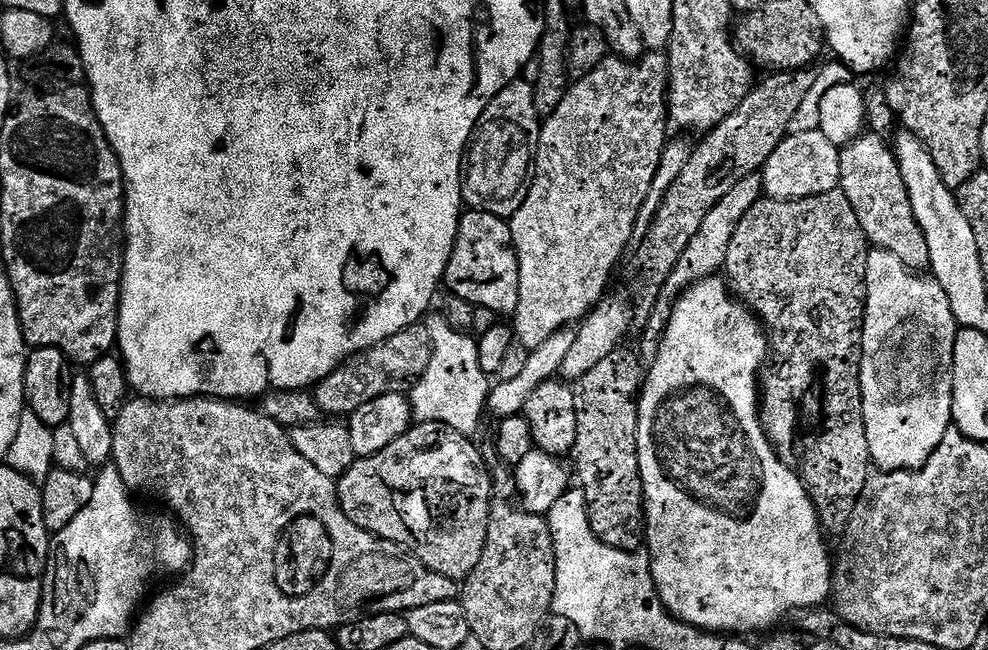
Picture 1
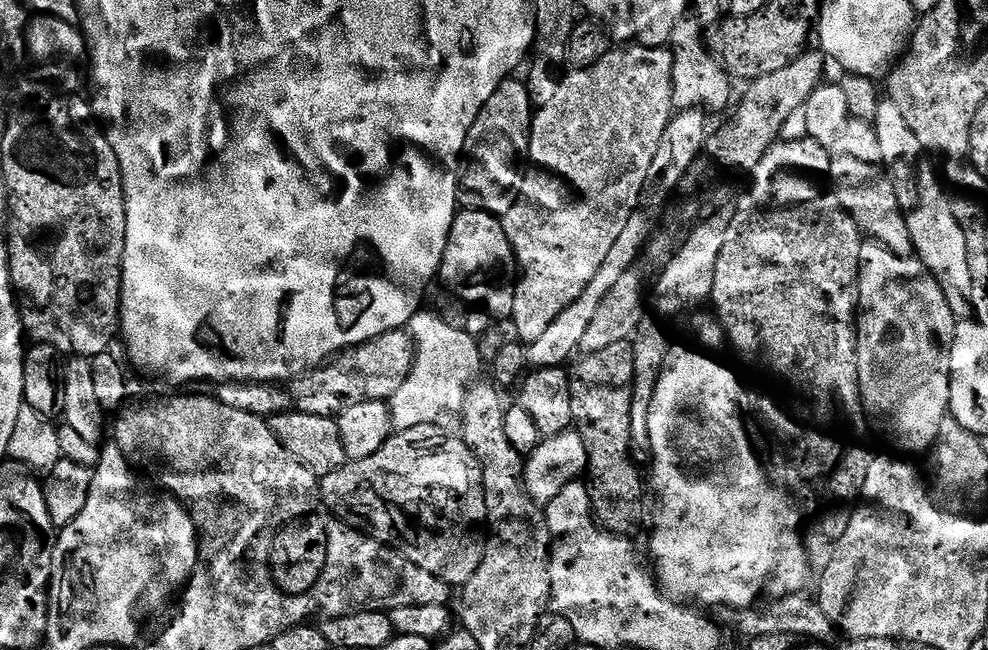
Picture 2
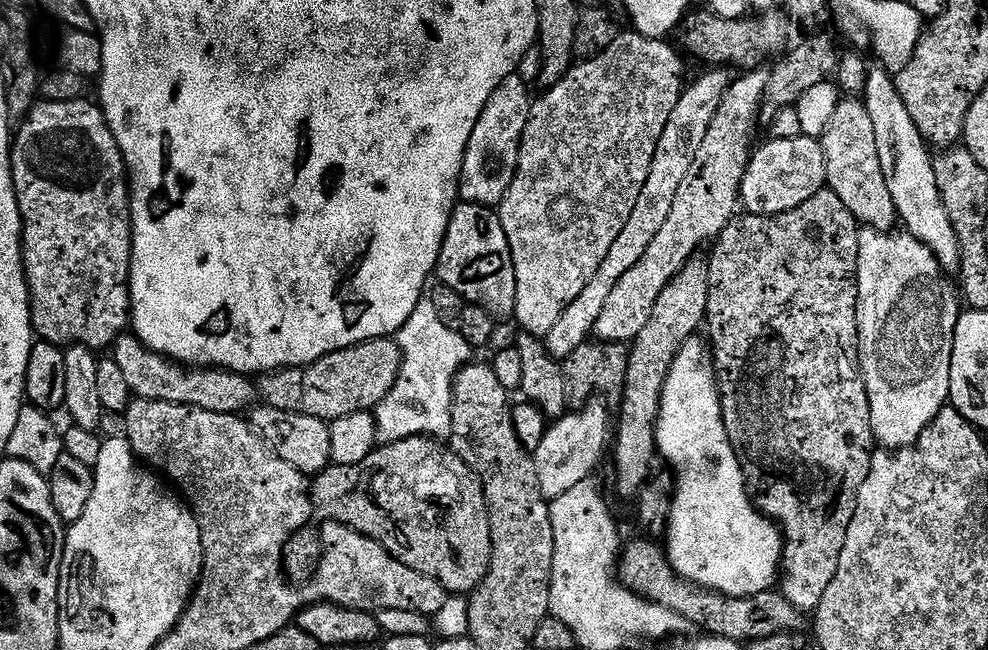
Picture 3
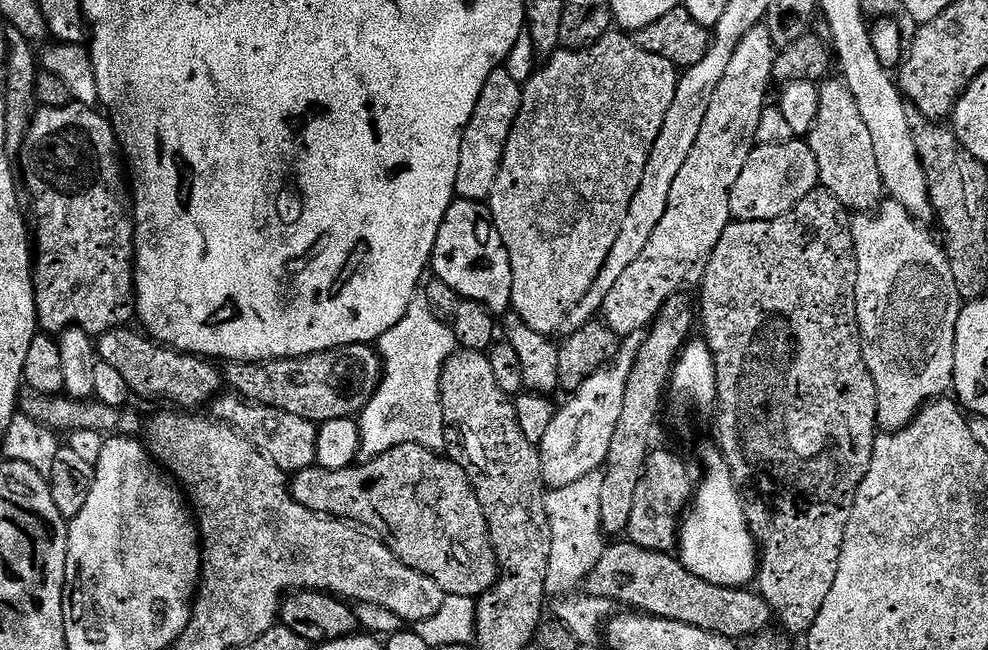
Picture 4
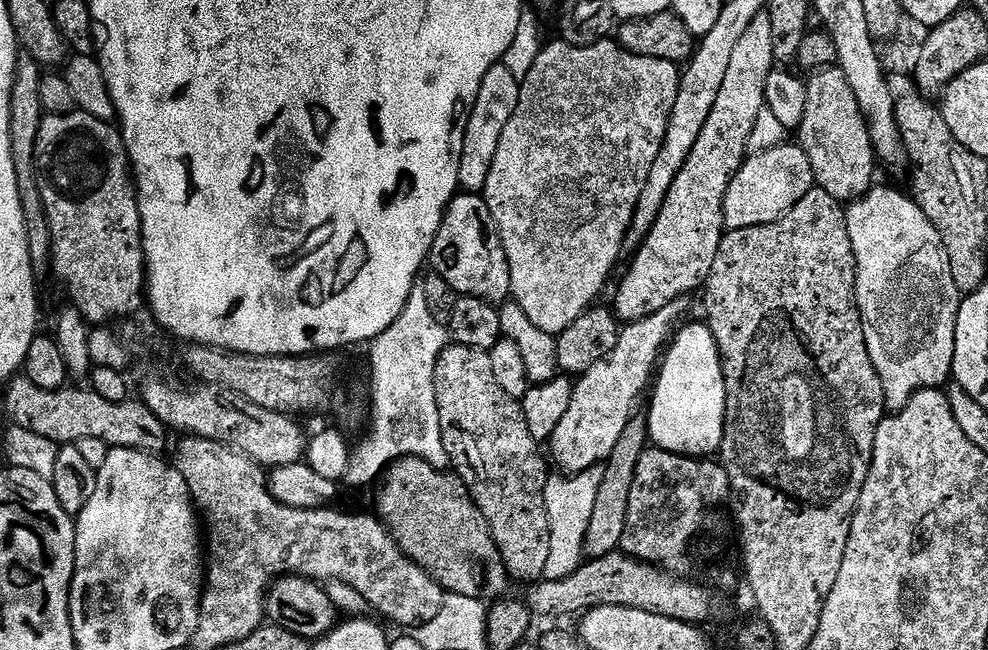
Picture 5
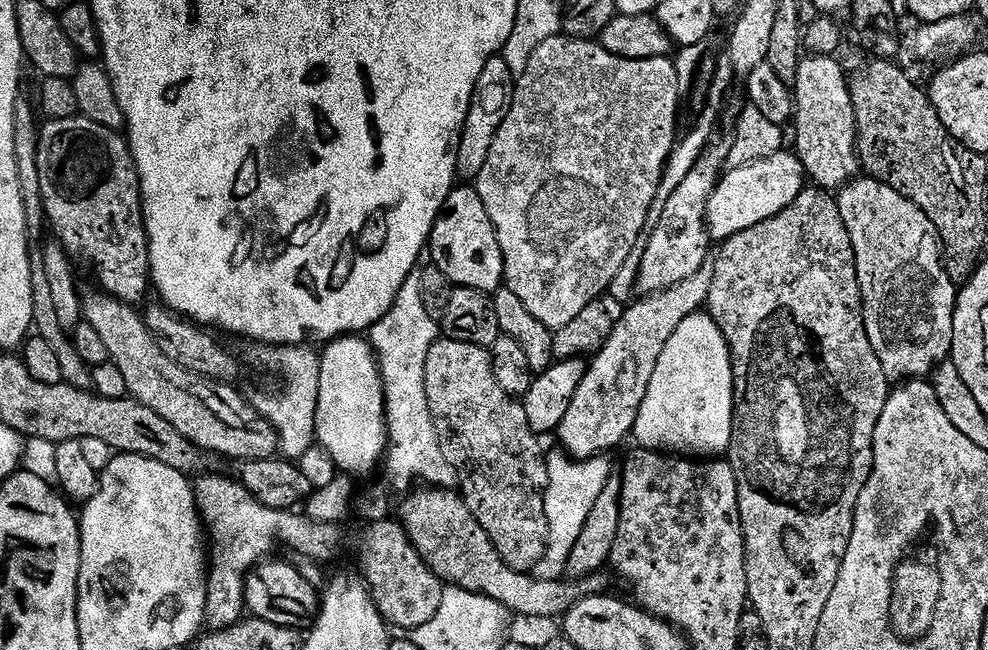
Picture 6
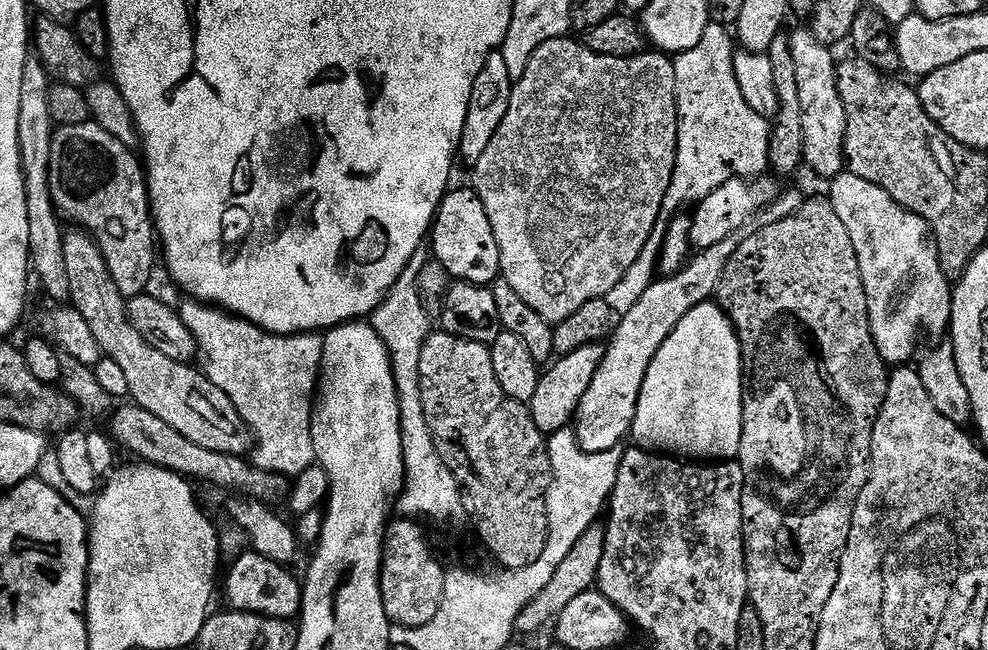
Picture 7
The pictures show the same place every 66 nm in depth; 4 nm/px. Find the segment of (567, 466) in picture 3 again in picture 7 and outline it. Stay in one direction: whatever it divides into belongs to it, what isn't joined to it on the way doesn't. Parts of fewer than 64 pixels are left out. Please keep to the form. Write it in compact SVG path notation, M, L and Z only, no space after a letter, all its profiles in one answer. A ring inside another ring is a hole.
M785 189L774 203L768 204L745 226L722 238L717 245L693 255L679 271L659 277L660 280L652 283L639 296L622 320L617 321L607 341L602 366L598 366L594 382L590 382L590 390L582 394L582 402L576 411L574 431L584 452L605 452L621 447L625 443L623 440L629 439L634 414L638 410L638 398L642 394L642 382L646 382L646 370L650 370L654 354L662 350L662 342L674 334L675 326L690 310L707 303L715 295L721 276L740 244L763 228L792 217L805 202L806 198L800 191Z

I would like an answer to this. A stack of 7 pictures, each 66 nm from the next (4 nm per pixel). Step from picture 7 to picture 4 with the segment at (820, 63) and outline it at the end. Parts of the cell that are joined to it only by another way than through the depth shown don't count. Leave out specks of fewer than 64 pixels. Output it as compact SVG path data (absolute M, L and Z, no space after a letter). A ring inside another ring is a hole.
M825 79L819 85L818 118L806 142L814 150L822 187L853 213L871 214L886 196L882 174L878 174L878 161L874 159L874 138L870 138L870 129L858 111L858 102L854 102L848 85L843 79L832 79Z

